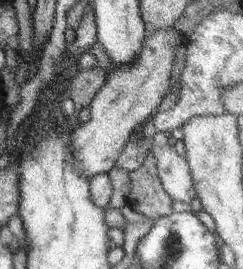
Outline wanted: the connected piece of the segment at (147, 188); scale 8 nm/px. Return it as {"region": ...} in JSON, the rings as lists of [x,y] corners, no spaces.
{"region":[[[151,153],[138,170],[129,172],[131,190],[127,204],[133,211],[153,221],[173,213],[174,200],[166,194],[157,172],[157,160]]]}

